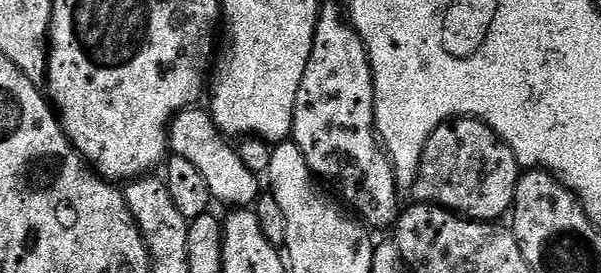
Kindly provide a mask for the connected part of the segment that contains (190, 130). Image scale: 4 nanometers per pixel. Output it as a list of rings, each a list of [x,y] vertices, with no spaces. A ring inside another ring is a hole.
[[[192,108],[182,110],[171,122],[169,131],[169,150],[174,156],[182,156],[201,171],[205,176],[205,184],[209,184],[209,192],[216,203],[224,202],[227,208],[251,208],[258,200],[261,187],[260,175],[251,171],[242,160],[240,151],[231,147],[228,135],[222,130],[206,109]]]

